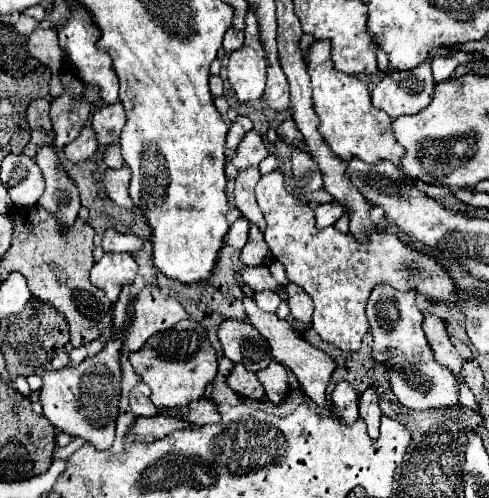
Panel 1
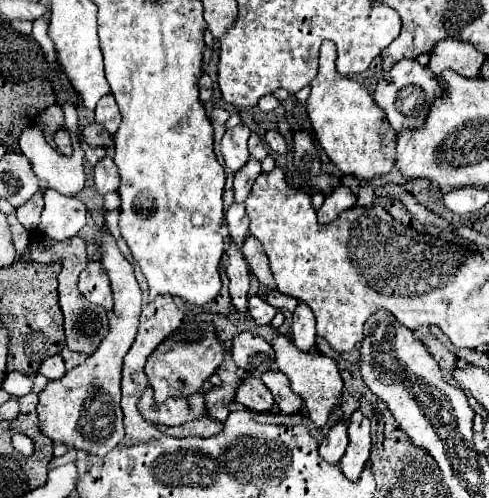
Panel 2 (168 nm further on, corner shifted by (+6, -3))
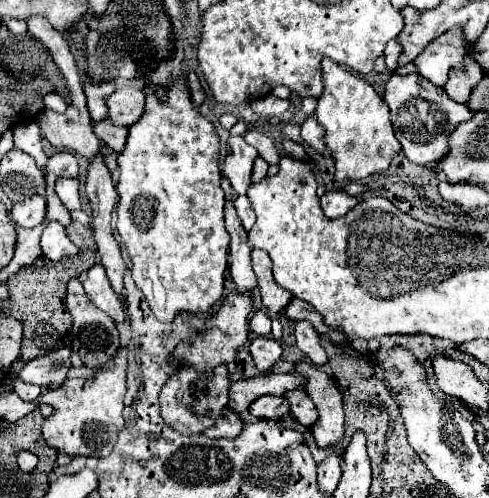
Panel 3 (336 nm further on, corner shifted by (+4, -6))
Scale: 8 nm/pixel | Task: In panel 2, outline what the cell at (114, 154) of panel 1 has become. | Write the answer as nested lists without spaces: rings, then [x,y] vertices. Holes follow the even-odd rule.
[[[80,141],[80,147],[84,149],[84,155],[86,155],[86,159],[88,159],[90,165],[96,165],[96,163],[100,161],[100,157],[106,155],[104,147],[90,147],[90,145],[84,143],[84,141]]]

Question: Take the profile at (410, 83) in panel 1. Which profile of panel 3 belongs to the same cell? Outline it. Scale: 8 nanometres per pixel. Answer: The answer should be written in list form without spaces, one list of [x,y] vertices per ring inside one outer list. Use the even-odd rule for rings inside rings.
[[[396,72],[390,74],[384,90],[384,102],[390,108],[394,134],[402,144],[404,154],[410,162],[422,166],[438,162],[448,152],[446,136],[450,134],[450,130],[470,118],[470,108],[466,104],[454,102],[452,98],[448,98],[442,86],[426,82],[426,78],[422,78],[418,72],[412,72],[408,76],[400,76]]]

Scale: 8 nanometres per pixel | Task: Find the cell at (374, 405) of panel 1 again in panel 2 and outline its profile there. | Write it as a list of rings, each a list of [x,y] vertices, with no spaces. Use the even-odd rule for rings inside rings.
[[[354,411],[348,423],[348,439],[350,443],[340,459],[340,469],[346,479],[358,481],[370,455],[370,421],[360,411]]]

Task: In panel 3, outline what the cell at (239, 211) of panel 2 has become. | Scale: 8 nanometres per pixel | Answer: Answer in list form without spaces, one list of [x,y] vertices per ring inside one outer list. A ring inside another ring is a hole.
[[[238,196],[236,202],[234,202],[234,208],[236,208],[236,212],[238,212],[240,220],[242,220],[244,230],[248,232],[248,230],[254,226],[254,222],[256,222],[256,214],[254,214],[254,210],[252,210],[252,206],[250,206],[248,196]]]

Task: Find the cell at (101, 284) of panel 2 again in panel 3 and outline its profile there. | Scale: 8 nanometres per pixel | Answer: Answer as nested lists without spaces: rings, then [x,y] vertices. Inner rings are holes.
[[[102,264],[92,266],[82,284],[84,284],[84,290],[86,290],[88,298],[100,310],[104,310],[114,322],[124,322],[126,320],[126,310],[124,310],[122,302],[118,300],[118,296],[114,294],[114,290],[110,288],[110,282],[106,278],[106,272],[104,272]]]

